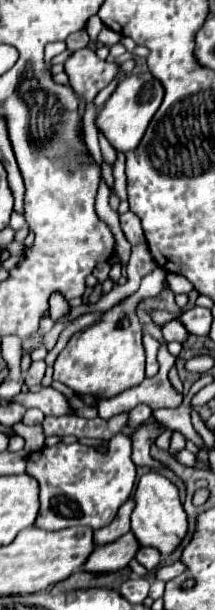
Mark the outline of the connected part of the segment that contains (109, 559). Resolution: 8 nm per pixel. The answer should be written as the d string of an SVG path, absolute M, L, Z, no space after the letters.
M128 532L128 534L124 534L122 538L118 538L114 542L96 546L92 556L84 564L84 568L90 570L90 572L116 572L116 570L122 570L136 556L138 548L140 548L138 538L134 538L134 534Z

